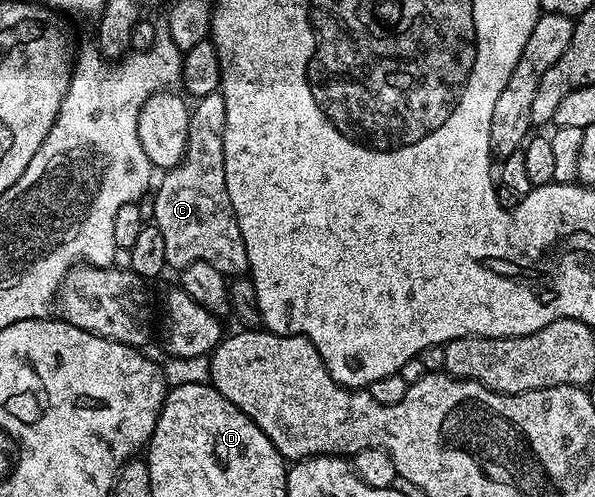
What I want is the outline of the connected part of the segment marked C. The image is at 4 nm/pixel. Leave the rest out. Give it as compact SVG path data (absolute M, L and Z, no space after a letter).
M220 92L196 99L189 112L189 131L183 160L178 166L164 171L160 175L161 183L160 178L156 183L157 195L153 198L151 222L163 236L163 245L167 251L166 267L184 268L196 262L206 262L219 268L219 272L226 276L241 276L249 269L243 232L239 232L237 217L231 208L231 196L227 196L227 180L223 168L223 128L226 124L227 108Z

